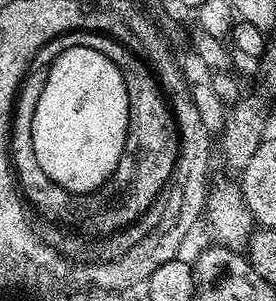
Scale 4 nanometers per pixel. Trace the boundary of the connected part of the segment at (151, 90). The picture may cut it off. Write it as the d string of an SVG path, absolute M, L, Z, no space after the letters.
M119 45L118 52L111 55L105 51L108 58L120 70L124 78L125 93L128 96L129 130L127 132L127 147L134 149L134 178L120 200L120 207L108 211L102 218L103 224L109 230L125 227L134 223L142 216L144 210L153 207L174 174L175 162L178 160L179 138L175 125L174 114L162 92L157 76L149 63L136 56L131 47Z

